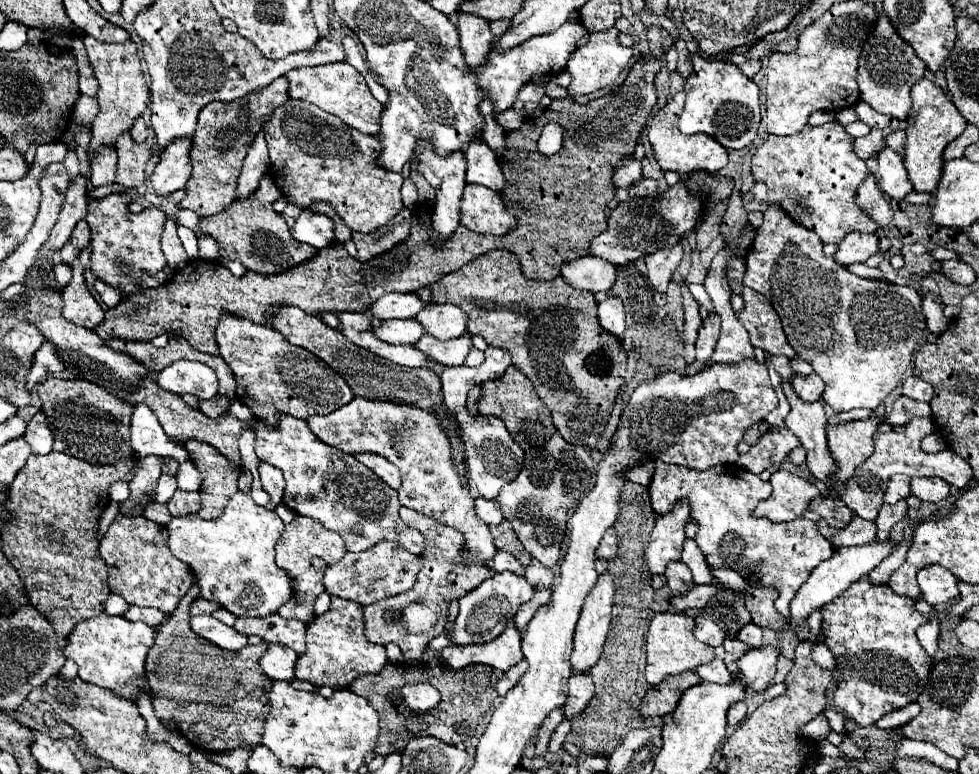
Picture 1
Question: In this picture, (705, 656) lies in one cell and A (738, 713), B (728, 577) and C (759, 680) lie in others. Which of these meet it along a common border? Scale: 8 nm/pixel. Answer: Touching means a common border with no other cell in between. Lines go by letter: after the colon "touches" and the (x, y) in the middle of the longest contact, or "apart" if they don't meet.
A: apart
B: apart
C: apart

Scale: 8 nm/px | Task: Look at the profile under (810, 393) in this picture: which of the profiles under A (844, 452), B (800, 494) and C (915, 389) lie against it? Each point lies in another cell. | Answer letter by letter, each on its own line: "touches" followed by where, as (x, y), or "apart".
A: apart
B: apart
C: apart

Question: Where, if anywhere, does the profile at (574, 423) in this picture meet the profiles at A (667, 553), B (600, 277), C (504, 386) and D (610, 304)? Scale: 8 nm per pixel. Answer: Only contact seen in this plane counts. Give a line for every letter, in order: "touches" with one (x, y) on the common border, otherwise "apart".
A: apart
B: touches (576, 287)
C: touches (537, 395)
D: touches (602, 327)

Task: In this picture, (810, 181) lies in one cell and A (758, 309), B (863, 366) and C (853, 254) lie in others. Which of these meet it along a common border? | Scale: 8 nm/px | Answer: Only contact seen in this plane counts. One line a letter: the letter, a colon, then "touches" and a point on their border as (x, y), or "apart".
A: apart
B: touches (797, 221)
C: touches (856, 230)

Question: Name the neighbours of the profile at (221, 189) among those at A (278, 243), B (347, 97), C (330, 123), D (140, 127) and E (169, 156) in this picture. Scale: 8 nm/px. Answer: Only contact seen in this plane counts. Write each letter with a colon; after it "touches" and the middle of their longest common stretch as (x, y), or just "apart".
A: touches (220, 211)
B: touches (288, 85)
C: touches (273, 112)
D: apart
E: touches (191, 162)

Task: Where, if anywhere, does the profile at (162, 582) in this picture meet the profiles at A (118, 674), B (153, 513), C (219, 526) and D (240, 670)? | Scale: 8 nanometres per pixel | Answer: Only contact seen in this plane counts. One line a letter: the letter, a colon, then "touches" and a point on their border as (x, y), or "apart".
A: touches (120, 596)
B: touches (153, 521)
C: touches (177, 557)
D: touches (180, 599)

